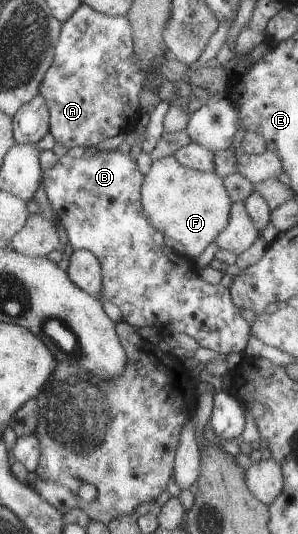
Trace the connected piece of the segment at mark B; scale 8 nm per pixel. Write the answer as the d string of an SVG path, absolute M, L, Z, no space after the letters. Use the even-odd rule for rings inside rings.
M99 150L93 157L81 156L80 158L72 158L66 154L59 158L55 167L42 170L42 175L42 182L43 185L45 185L45 191L52 205L52 209L57 213L63 227L65 227L65 231L67 231L68 243L73 247L73 250L87 249L91 251L93 255L97 256L103 271L101 298L103 300L107 299L108 301L111 301L111 303L115 303L121 310L122 319L125 319L129 325L133 325L133 327L137 327L137 329L147 327L147 325L158 328L158 331L163 337L166 334L187 333L187 335L191 335L193 339L196 339L201 346L210 349L215 353L244 353L245 347L247 347L247 341L249 341L249 338L253 335L249 323L242 317L240 309L233 303L229 288L223 286L221 283L209 284L199 276L195 267L191 267L191 261L189 261L189 259L185 259L185 257L175 259L175 257L173 257L175 253L166 245L165 235L163 235L161 231L157 231L157 229L151 225L151 221L147 219L147 215L145 215L145 211L143 211L143 205L141 203L141 186L143 185L143 181L145 181L145 177L139 170L137 163L133 161L133 156L131 156L131 154L123 154L118 150L110 152L107 150Z

